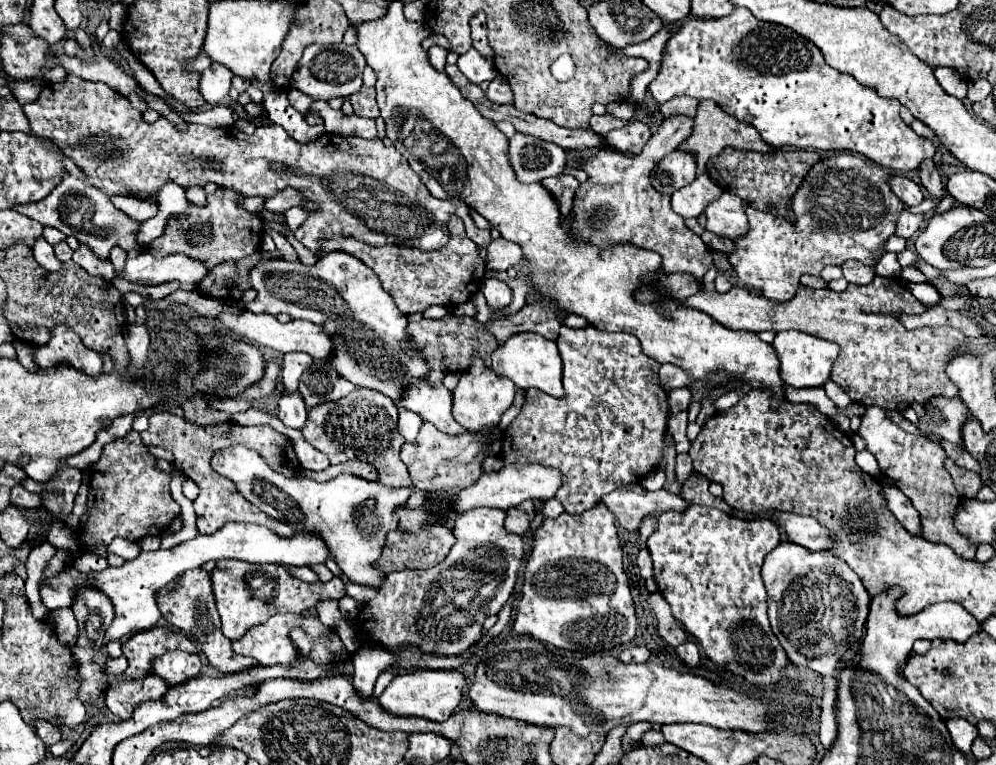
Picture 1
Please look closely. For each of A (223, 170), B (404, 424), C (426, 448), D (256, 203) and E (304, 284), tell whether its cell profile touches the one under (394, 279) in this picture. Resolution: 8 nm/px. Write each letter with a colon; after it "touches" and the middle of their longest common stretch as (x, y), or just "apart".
A: touches (407, 246)
B: apart
C: apart
D: apart
E: touches (376, 276)

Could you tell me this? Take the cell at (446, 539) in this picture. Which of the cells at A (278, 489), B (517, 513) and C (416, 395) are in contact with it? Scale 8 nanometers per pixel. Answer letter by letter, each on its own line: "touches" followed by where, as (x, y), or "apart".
A: touches (382, 551)
B: apart
C: apart

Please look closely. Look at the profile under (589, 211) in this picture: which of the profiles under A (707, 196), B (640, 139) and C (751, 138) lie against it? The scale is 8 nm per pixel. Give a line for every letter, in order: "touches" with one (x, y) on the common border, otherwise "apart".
A: touches (674, 209)
B: touches (630, 153)
C: touches (690, 133)

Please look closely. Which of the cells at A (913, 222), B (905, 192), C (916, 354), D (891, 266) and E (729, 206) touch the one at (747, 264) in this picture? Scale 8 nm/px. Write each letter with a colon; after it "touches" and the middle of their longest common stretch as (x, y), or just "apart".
A: touches (897, 218)
B: touches (894, 191)
C: touches (775, 300)
D: touches (878, 260)
E: touches (748, 223)

